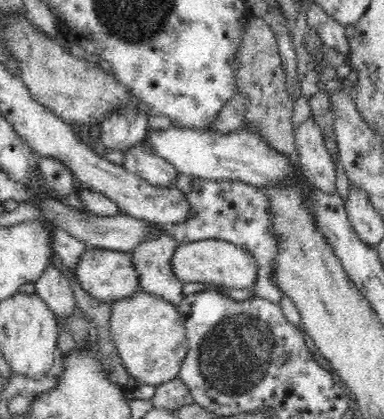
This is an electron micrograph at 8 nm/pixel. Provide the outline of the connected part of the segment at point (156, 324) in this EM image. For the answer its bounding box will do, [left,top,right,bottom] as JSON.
[109,291,188,387]

